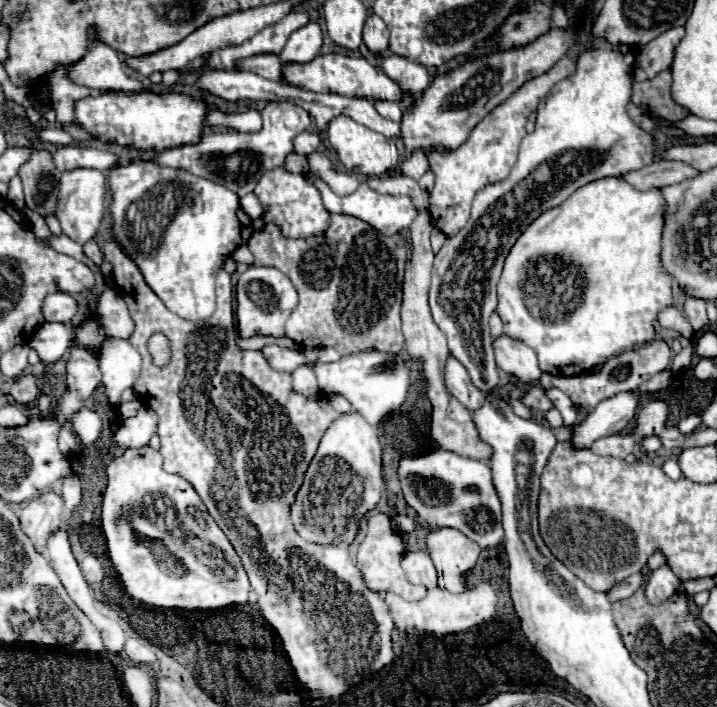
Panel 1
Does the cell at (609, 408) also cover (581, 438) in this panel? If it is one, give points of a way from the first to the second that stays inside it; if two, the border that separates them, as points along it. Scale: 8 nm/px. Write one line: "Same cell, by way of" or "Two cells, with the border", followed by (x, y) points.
Same cell, by way of (593, 424)

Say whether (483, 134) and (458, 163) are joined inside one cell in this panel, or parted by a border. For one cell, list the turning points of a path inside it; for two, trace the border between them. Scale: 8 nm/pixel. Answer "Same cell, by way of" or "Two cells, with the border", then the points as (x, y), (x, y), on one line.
Same cell, by way of (474, 161)

